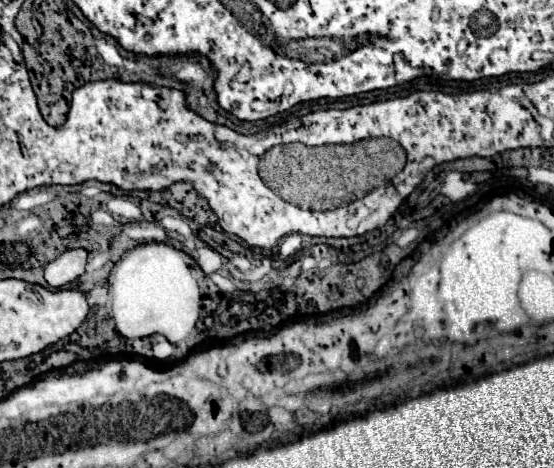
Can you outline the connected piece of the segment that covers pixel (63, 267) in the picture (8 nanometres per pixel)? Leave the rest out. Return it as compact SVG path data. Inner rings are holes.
M71 248L65 250L61 256L45 264L45 282L47 286L59 290L65 284L77 280L85 272L87 264L87 250L85 248Z

